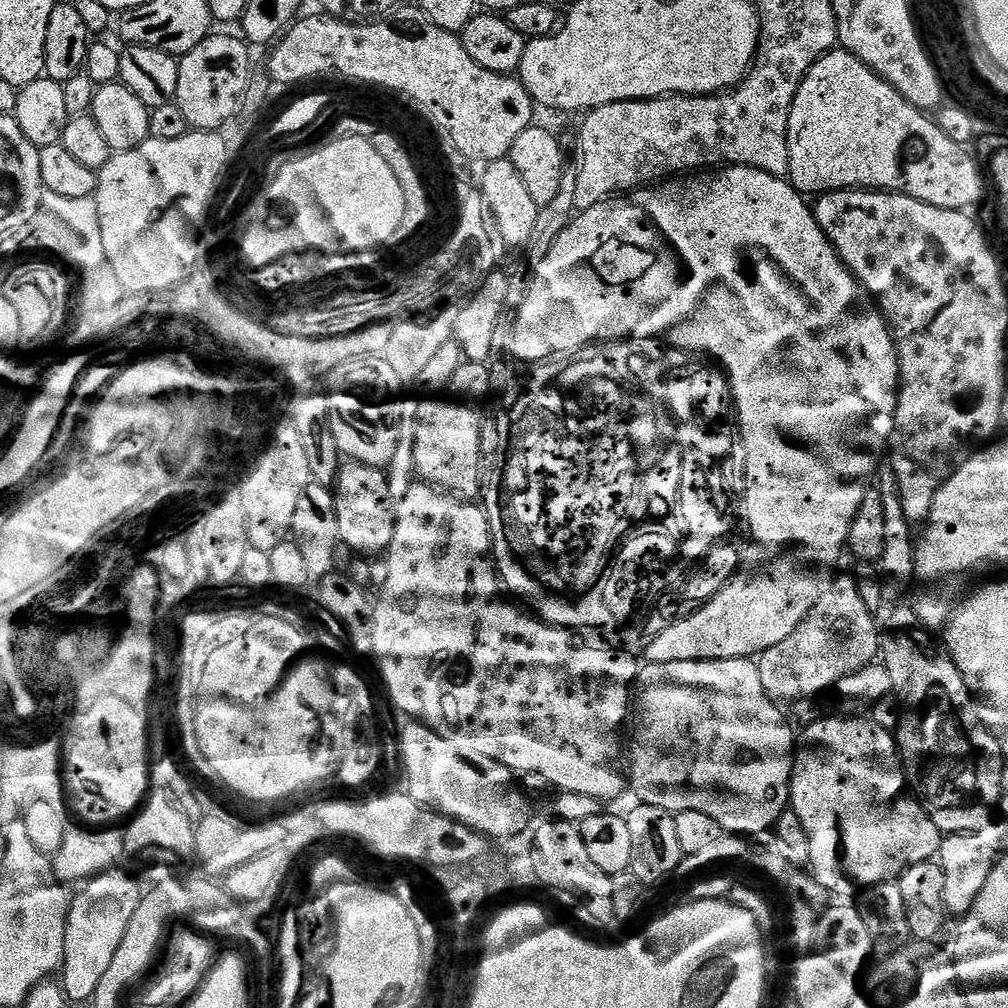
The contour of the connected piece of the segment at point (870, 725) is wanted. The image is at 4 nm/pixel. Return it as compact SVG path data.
M832 716L829 720L814 721L801 736L799 733L792 762L790 810L802 818L806 838L810 840L807 867L829 894L842 891L848 876L859 886L895 881L910 866L936 860L940 850L942 833L938 826L934 826L915 795L906 791L904 762L895 735L882 730L871 718L847 720L844 716Z

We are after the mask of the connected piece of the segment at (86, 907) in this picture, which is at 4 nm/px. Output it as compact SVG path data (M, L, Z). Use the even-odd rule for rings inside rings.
M109 870L93 877L70 900L64 939L62 983L64 993L77 1001L91 1001L95 997L98 982L102 982L102 977L114 959L118 945L122 942L122 934L126 934L126 926L130 926L130 918L134 918L134 910L138 910L142 888L131 880L131 875L128 877L116 871Z

